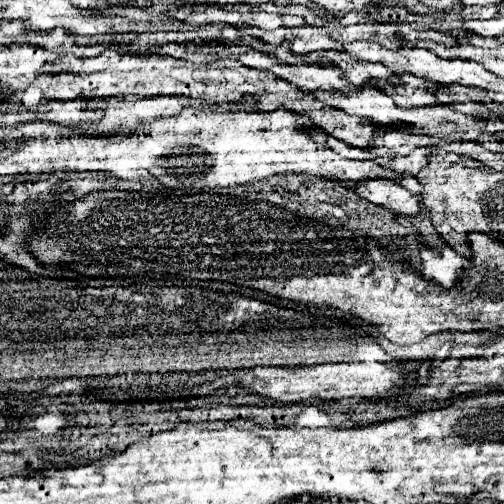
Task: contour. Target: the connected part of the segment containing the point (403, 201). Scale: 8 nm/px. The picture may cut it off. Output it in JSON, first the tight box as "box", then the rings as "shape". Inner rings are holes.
{"box":[352,178,420,216],"shape":[[[382,178],[364,180],[360,184],[354,184],[352,190],[360,198],[366,198],[376,206],[386,206],[404,216],[416,216],[420,212],[420,198],[410,194],[394,180],[382,180]]]}

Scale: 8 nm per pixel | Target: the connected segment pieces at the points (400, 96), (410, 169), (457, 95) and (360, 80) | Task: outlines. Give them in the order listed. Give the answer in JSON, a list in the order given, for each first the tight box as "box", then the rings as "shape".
[{"box":[375,73,438,108],"shape":[[[410,73],[409,76],[403,77],[403,85],[383,85],[383,81],[377,81],[375,84],[380,90],[389,96],[395,94],[395,104],[402,108],[416,107],[435,107],[436,88],[438,84],[423,78],[416,77]]]},{"box":[376,148,430,176],"shape":[[[416,148],[408,156],[378,158],[376,164],[384,166],[384,168],[390,168],[394,172],[400,172],[400,174],[412,174],[412,176],[416,176],[428,164],[428,152],[430,152],[430,148]]]},{"box":[453,84,487,103],"shape":[[[453,84],[453,103],[463,103],[471,99],[482,98],[487,92],[478,88]]]},{"box":[305,50,398,84],"shape":[[[336,50],[317,51],[305,55],[308,64],[320,64],[323,61],[329,61],[338,68],[344,70],[342,78],[346,78],[350,84],[364,84],[368,80],[376,80],[376,78],[386,78],[394,84],[398,84],[398,76],[394,76],[386,66],[382,64],[372,64],[372,62],[364,62],[364,60],[355,60],[348,52],[339,52]]]}]

